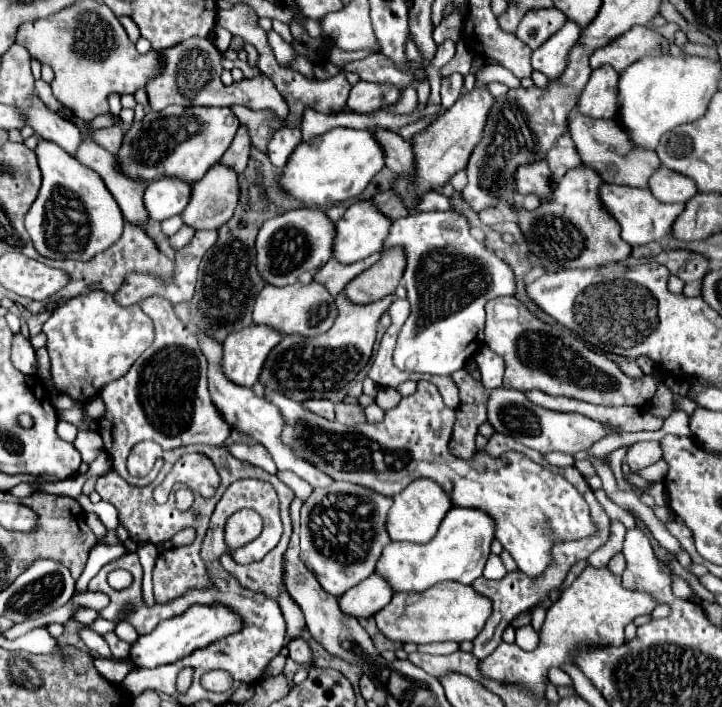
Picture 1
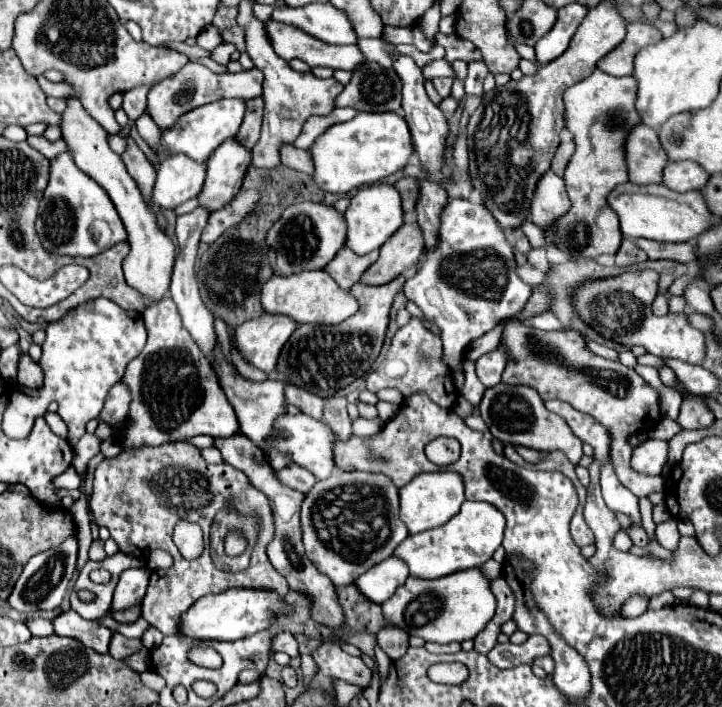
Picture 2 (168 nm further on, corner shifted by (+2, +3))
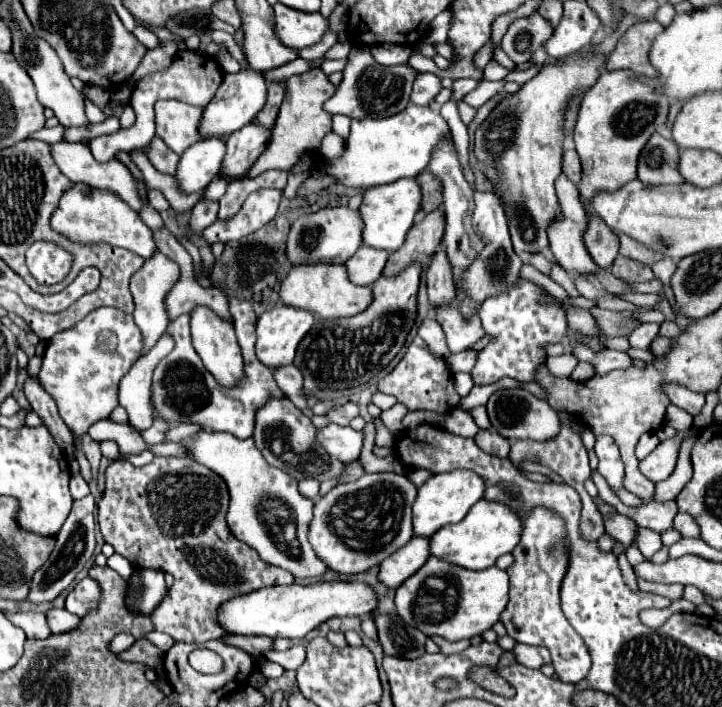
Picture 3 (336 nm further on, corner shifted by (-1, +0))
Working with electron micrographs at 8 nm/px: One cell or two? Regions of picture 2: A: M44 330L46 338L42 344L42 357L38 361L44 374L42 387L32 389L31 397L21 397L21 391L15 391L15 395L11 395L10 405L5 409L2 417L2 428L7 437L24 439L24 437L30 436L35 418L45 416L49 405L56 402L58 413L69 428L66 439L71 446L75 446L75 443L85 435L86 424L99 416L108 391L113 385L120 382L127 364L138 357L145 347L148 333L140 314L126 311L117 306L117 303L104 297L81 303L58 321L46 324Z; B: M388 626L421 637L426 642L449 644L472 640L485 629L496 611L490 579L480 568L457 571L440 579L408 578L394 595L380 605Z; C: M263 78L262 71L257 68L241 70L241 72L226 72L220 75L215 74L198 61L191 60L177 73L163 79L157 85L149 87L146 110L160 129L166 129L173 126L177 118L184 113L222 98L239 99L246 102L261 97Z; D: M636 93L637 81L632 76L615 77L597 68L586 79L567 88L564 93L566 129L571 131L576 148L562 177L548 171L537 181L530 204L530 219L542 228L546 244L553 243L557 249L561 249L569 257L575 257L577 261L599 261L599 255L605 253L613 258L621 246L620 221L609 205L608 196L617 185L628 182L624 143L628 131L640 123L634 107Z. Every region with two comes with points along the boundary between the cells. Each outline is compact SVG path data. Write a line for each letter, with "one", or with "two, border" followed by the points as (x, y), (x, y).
A: one
B: one
C: one
D: two, border (562, 177), (569, 200), (569, 208), (542, 228)

